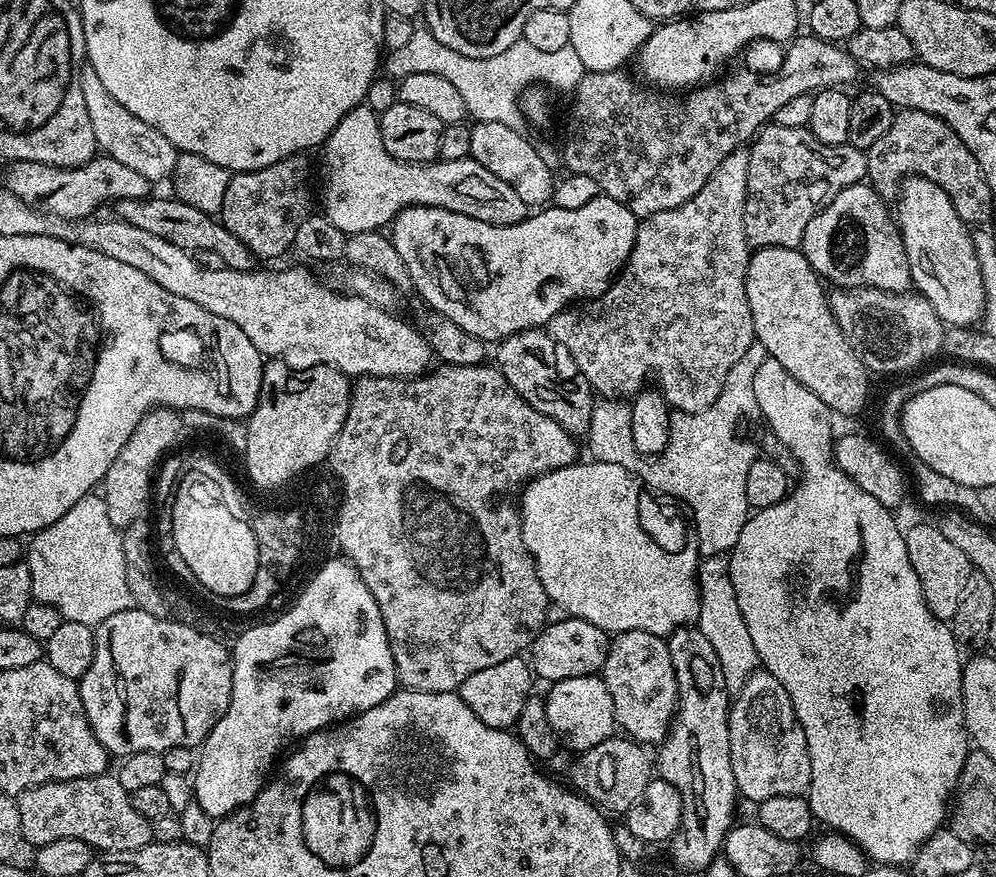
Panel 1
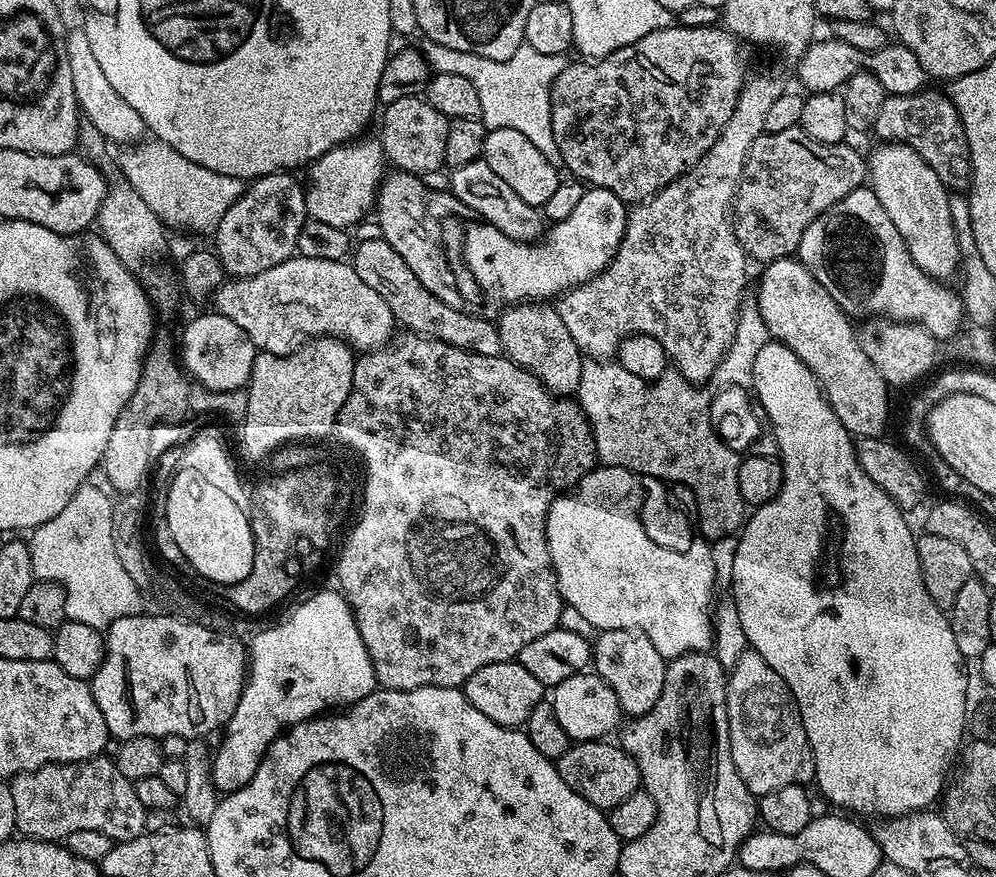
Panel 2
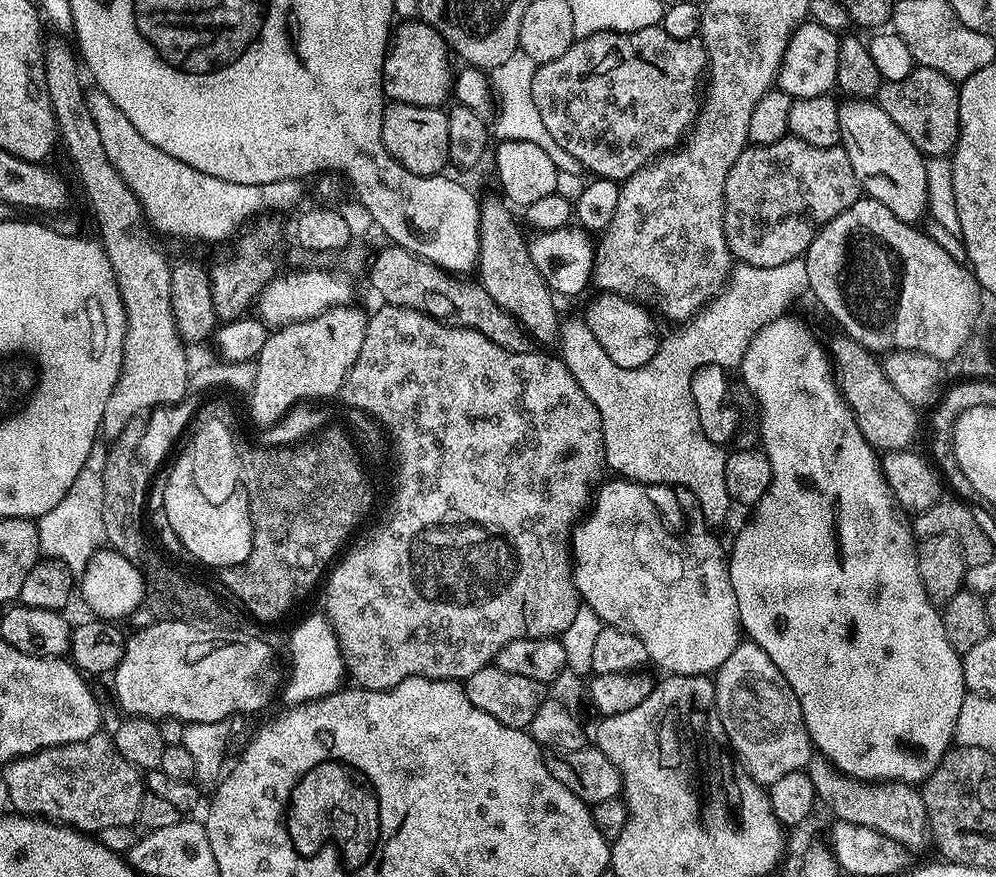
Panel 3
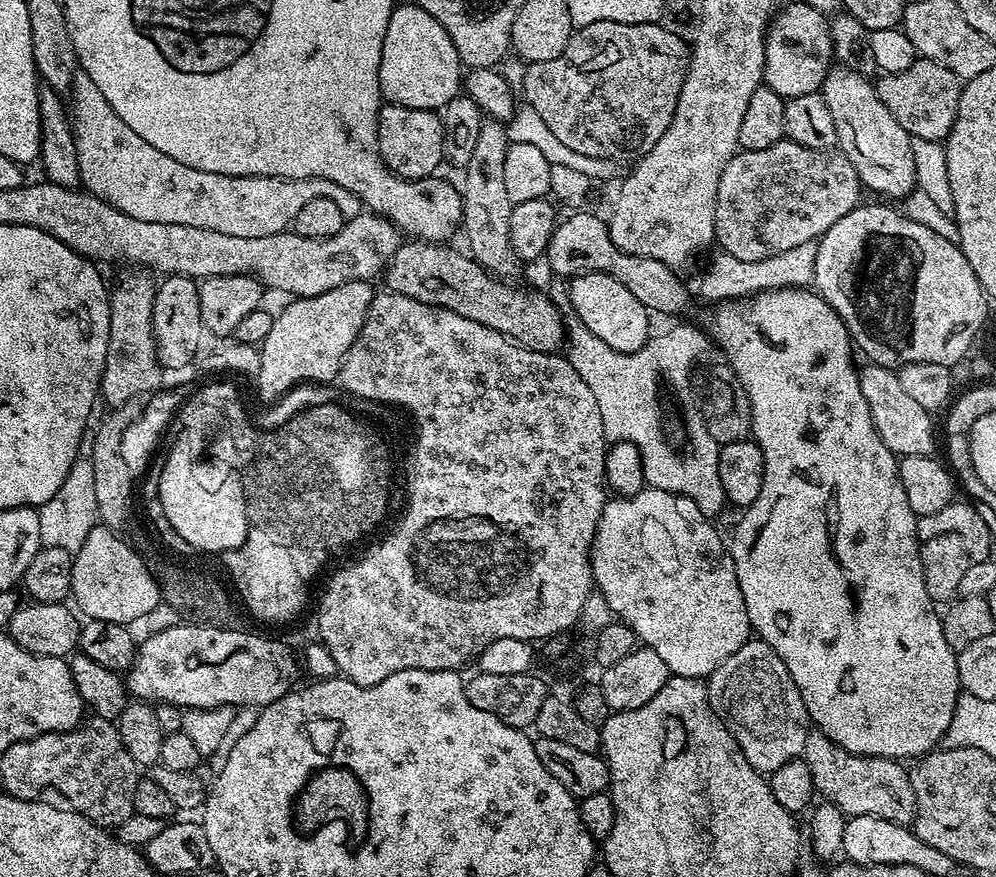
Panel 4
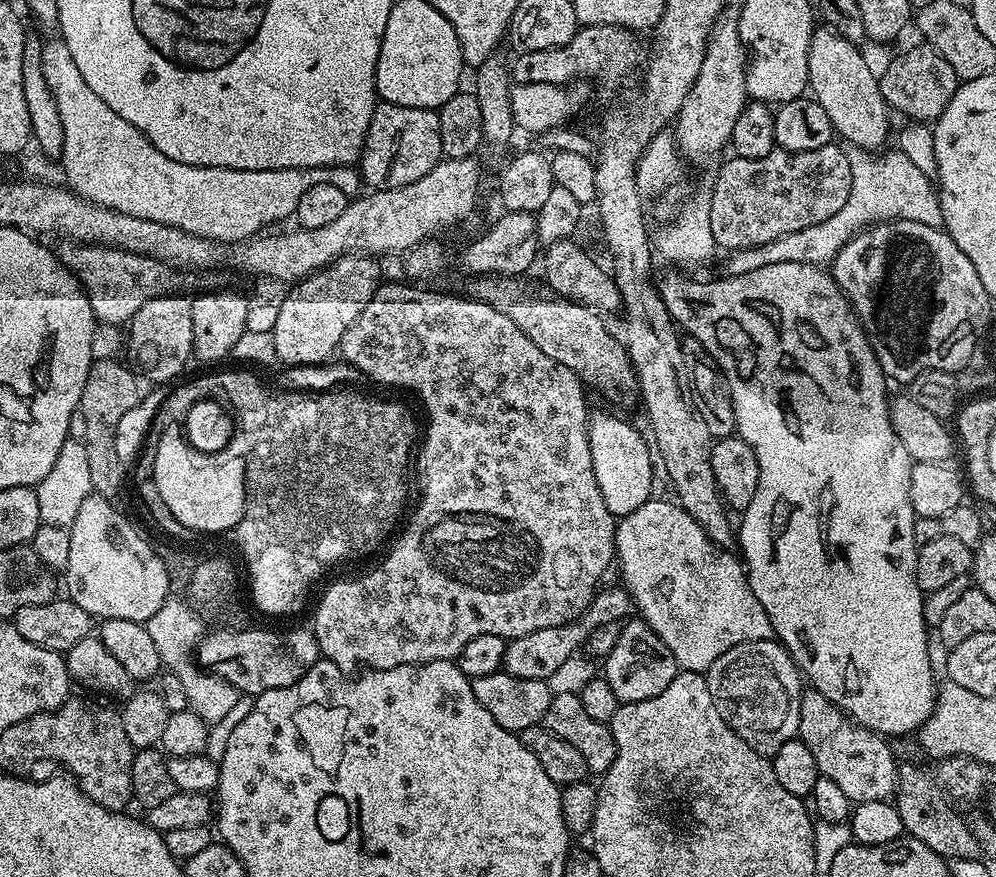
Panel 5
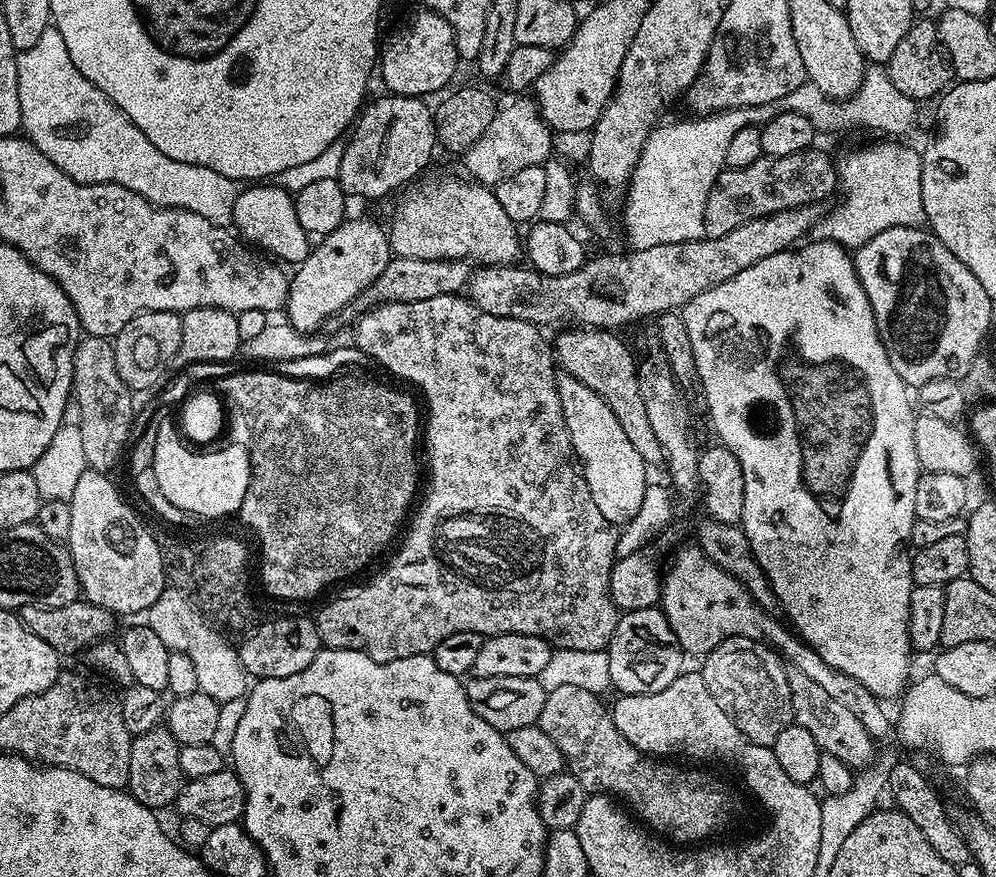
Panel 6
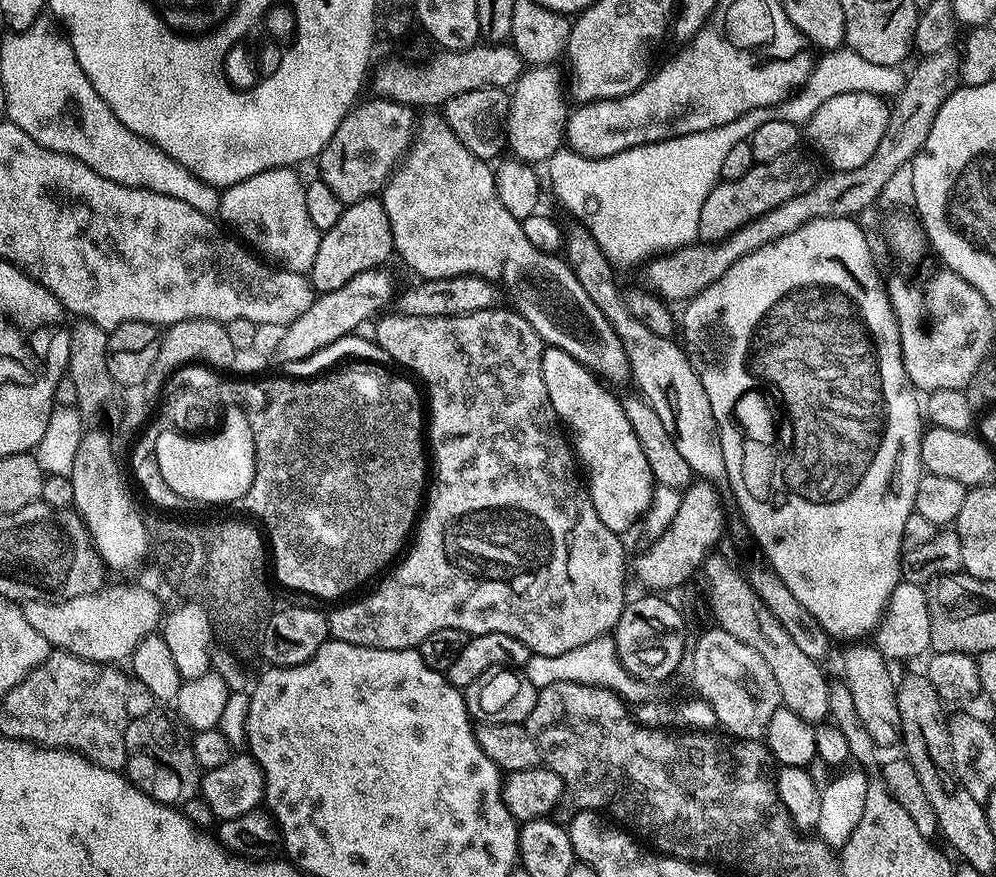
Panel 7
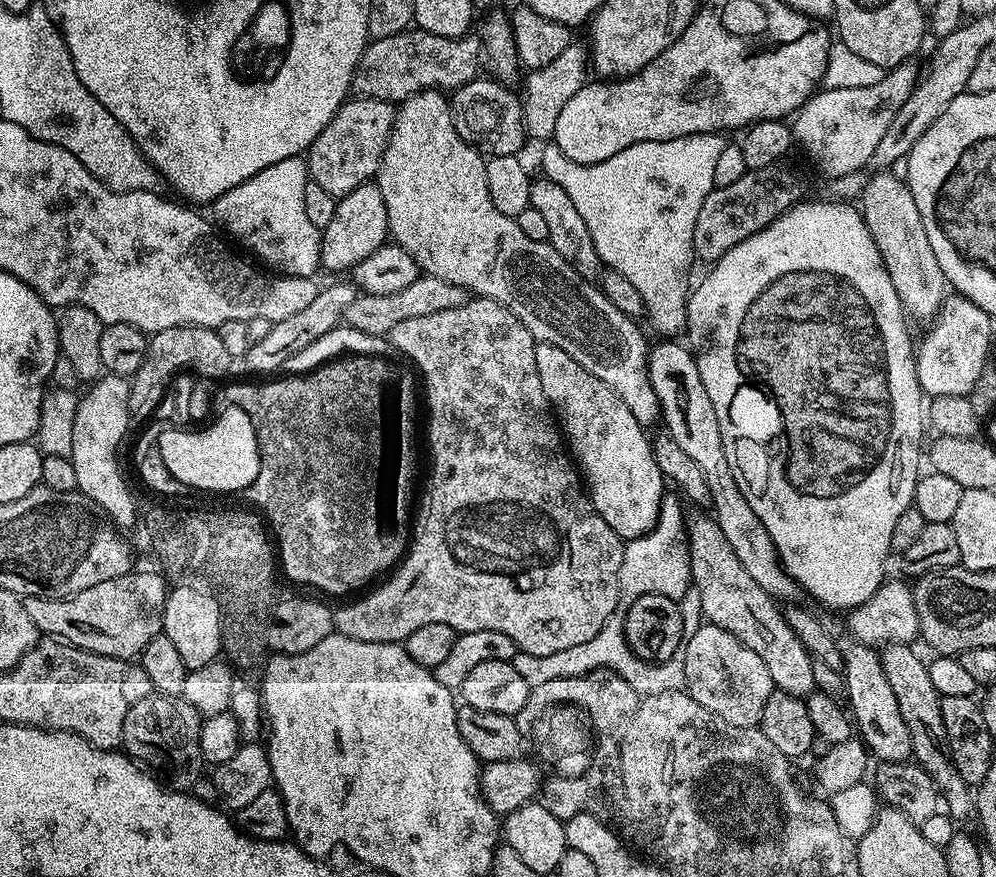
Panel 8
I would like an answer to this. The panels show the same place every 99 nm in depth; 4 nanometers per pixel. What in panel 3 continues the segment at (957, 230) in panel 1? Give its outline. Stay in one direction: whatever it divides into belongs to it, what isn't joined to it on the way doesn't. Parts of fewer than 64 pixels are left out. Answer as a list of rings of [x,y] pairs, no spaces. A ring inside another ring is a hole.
[[[849,99],[840,104],[840,138],[861,189],[902,222],[919,225],[928,211],[926,157],[890,122],[890,114],[872,100]]]

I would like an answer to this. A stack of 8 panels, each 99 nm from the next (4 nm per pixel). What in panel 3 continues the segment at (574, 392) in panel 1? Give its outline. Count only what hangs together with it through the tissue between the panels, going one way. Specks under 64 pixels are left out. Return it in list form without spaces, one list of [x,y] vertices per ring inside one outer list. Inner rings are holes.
[[[485,199],[480,205],[478,283],[486,290],[486,294],[490,294],[490,298],[494,298],[494,302],[498,302],[500,309],[508,312],[535,343],[536,340],[540,343],[537,345],[555,345],[560,339],[562,316],[556,313],[557,301],[554,299],[554,293],[542,278],[542,274],[538,274],[530,258],[526,236],[520,233],[515,218],[507,212],[509,209],[503,203],[500,204]]]

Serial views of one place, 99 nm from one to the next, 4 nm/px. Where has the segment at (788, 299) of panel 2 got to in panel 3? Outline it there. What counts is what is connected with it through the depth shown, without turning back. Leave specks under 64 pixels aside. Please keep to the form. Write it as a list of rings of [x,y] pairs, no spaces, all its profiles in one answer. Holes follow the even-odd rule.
[[[837,334],[830,346],[830,363],[836,378],[836,386],[848,404],[848,409],[858,422],[858,430],[866,442],[877,450],[898,452],[909,447],[916,436],[917,409],[913,408],[890,382],[884,373],[884,365],[873,353],[849,336]]]

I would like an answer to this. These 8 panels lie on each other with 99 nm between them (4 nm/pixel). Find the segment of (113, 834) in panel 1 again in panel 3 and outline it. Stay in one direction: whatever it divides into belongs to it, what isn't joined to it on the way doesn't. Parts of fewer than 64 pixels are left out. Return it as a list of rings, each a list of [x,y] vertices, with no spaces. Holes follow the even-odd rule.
[[[97,734],[82,742],[47,748],[3,765],[9,805],[21,816],[63,824],[85,834],[98,834],[106,826],[132,828],[146,791],[141,773],[122,758],[111,735]]]

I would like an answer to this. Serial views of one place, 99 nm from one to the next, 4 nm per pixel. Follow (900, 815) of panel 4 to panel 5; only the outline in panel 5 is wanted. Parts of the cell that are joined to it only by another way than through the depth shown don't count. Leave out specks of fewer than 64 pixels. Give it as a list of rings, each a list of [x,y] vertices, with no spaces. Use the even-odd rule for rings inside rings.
[[[804,690],[800,693],[798,738],[810,749],[810,754],[814,754],[814,762],[818,762],[820,775],[830,778],[830,782],[835,782],[841,788],[842,794],[846,794],[846,798],[852,800],[853,805],[888,800],[895,793],[898,757],[893,752],[891,743],[877,732],[871,732],[868,728],[855,724],[842,709],[834,706],[834,702],[822,698],[822,694],[815,690]]]

